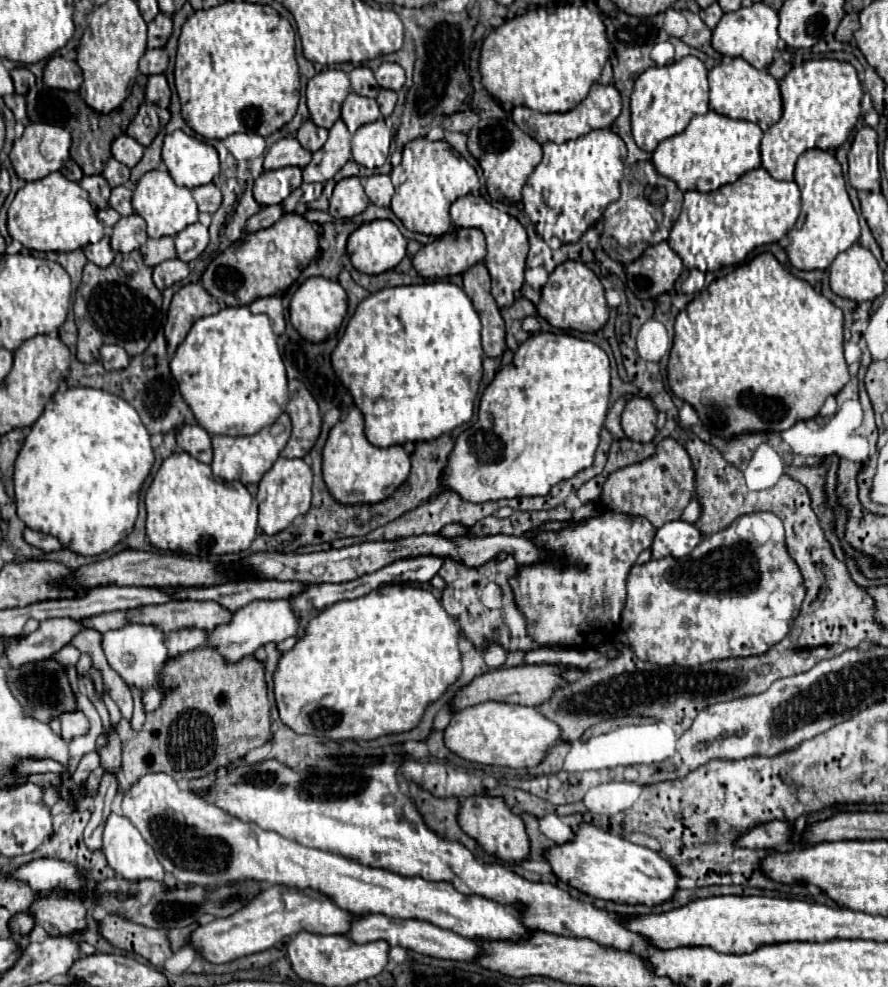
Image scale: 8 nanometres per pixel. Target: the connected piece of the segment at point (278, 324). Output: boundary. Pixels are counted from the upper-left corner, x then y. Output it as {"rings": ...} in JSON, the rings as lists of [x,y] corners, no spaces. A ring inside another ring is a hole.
{"rings":[[[261,297],[249,305],[251,313],[265,313],[271,319],[271,327],[275,335],[283,335],[285,331],[285,317],[283,317],[283,305],[277,297]]]}

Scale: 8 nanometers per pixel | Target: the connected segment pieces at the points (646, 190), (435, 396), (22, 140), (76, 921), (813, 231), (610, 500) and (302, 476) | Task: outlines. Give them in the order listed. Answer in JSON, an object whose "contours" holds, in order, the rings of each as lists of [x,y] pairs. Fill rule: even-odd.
{"contours":[[[[637,161],[625,169],[621,181],[621,197],[611,203],[603,213],[601,227],[601,247],[603,251],[621,265],[637,261],[647,247],[657,245],[667,239],[673,223],[677,221],[683,205],[683,191],[675,181],[659,175],[651,161]]],[[[449,281],[407,287],[387,287],[365,297],[349,319],[343,337],[331,353],[335,375],[353,395],[365,419],[365,437],[375,447],[429,441],[467,423],[473,417],[481,381],[481,321],[465,291]]],[[[31,123],[25,127],[25,133],[13,143],[9,157],[19,179],[37,181],[53,171],[59,171],[69,161],[69,147],[71,147],[71,137],[63,127],[49,123]]],[[[43,895],[33,901],[29,913],[35,917],[35,925],[55,937],[85,929],[85,907],[79,899]]],[[[809,149],[797,159],[795,183],[801,189],[803,209],[801,209],[801,215],[799,215],[795,227],[787,233],[789,245],[785,247],[785,253],[787,253],[789,261],[791,261],[791,265],[801,269],[801,271],[827,269],[841,251],[847,251],[859,239],[859,221],[857,221],[857,213],[855,213],[855,209],[853,209],[853,205],[849,201],[847,189],[845,189],[845,179],[843,179],[841,165],[831,153],[821,151],[821,149]]],[[[663,439],[653,457],[611,473],[603,485],[599,503],[615,513],[647,517],[655,527],[661,527],[667,521],[679,519],[683,509],[693,499],[693,475],[695,473],[687,451],[677,441]]],[[[279,457],[273,467],[263,475],[259,483],[259,529],[267,535],[283,531],[299,515],[305,515],[311,509],[311,467],[303,459],[283,459]]]]}

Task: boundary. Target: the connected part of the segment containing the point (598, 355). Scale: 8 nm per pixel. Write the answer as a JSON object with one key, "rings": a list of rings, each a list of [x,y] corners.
{"rings":[[[535,333],[519,345],[511,365],[503,367],[485,389],[479,417],[471,431],[463,431],[453,449],[471,449],[477,475],[467,477],[469,487],[457,489],[465,501],[483,503],[503,497],[547,495],[553,485],[593,465],[599,433],[609,407],[609,357],[591,341],[563,333]]]}

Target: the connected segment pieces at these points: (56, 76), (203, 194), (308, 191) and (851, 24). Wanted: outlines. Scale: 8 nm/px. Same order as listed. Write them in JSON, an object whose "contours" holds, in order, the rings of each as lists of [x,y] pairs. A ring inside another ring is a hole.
{"contours":[[[[55,55],[45,65],[43,81],[53,89],[77,91],[83,77],[81,77],[81,69],[79,69],[79,65],[75,61],[67,61],[61,55]]],[[[213,183],[195,187],[193,197],[199,205],[199,211],[205,211],[205,213],[215,213],[221,205],[221,191]]],[[[303,183],[299,189],[303,189],[303,199],[300,202],[302,203],[310,203],[321,195],[321,191],[323,191],[323,183],[315,183],[315,191],[313,183]]],[[[849,13],[843,17],[843,21],[839,23],[839,29],[835,31],[835,39],[837,41],[843,41],[843,43],[849,43],[853,33],[859,29],[859,15],[857,13]]]]}

